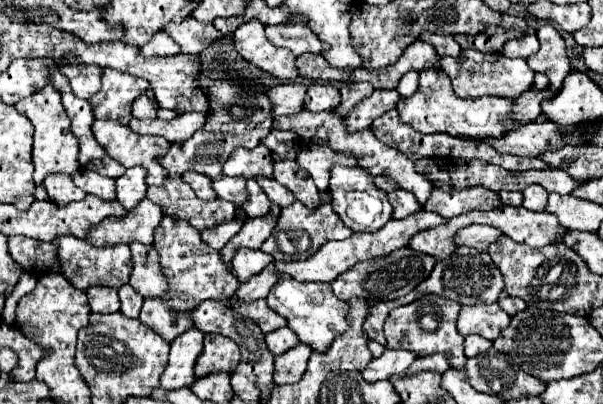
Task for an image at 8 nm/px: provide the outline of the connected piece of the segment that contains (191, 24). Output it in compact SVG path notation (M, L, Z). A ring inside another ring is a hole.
M184 18L180 24L168 24L166 32L182 46L184 54L200 54L214 40L224 40L226 34L220 34L212 24L198 22L196 18Z

